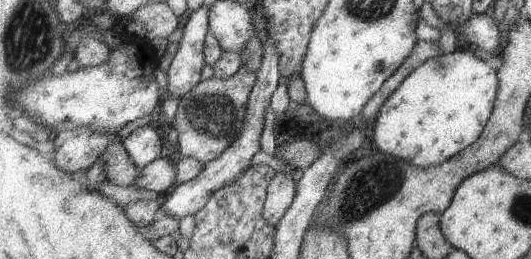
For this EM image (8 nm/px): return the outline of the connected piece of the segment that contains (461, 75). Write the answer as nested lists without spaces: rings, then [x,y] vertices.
[[[453,51],[421,64],[386,100],[375,120],[376,146],[410,164],[432,168],[450,160],[484,132],[499,92],[499,72],[471,51]]]

